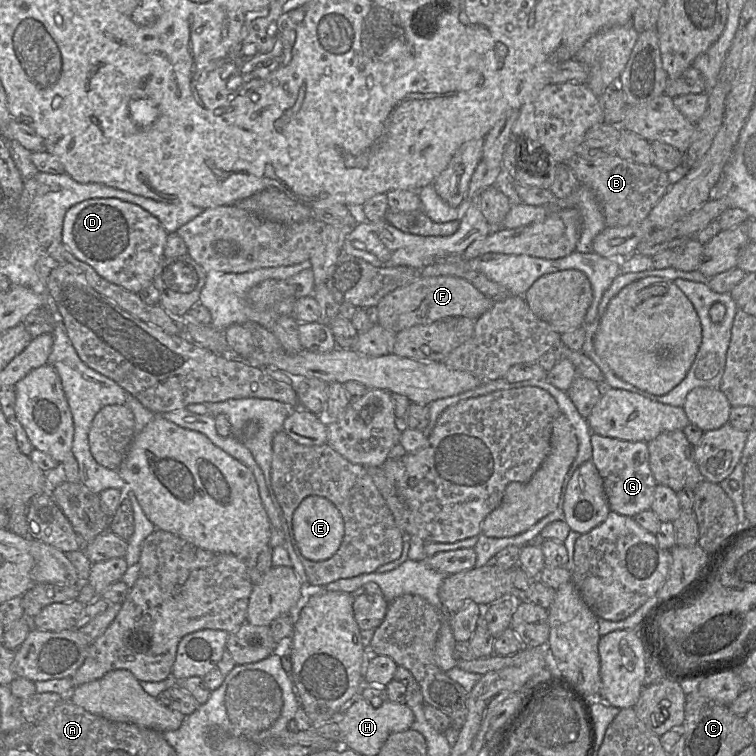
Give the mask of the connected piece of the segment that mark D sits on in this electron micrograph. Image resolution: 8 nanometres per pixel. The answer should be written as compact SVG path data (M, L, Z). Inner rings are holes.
M89 198L70 207L65 213L62 243L73 256L91 266L101 277L130 292L138 293L153 284L154 276L164 258L168 233L160 221L136 204L117 198Z

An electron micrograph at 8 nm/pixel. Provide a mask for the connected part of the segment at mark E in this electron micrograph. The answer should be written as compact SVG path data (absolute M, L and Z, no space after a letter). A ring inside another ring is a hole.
M321 496L304 498L293 513L292 529L302 555L313 562L331 558L339 549L344 536L344 520L336 506Z

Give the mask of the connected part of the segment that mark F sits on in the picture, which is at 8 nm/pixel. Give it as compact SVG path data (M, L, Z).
M420 276L384 296L377 304L378 323L395 333L406 328L430 324L444 318L464 316L478 319L488 311L494 301L480 292L471 282L457 276Z

